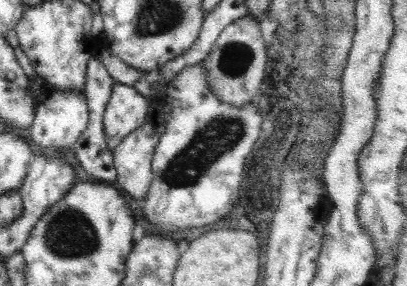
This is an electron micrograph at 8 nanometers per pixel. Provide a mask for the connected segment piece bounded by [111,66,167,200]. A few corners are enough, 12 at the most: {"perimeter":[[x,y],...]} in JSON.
{"perimeter":[[160,67],[142,71],[153,94],[146,124],[112,149],[120,190],[147,196],[166,128]]}

